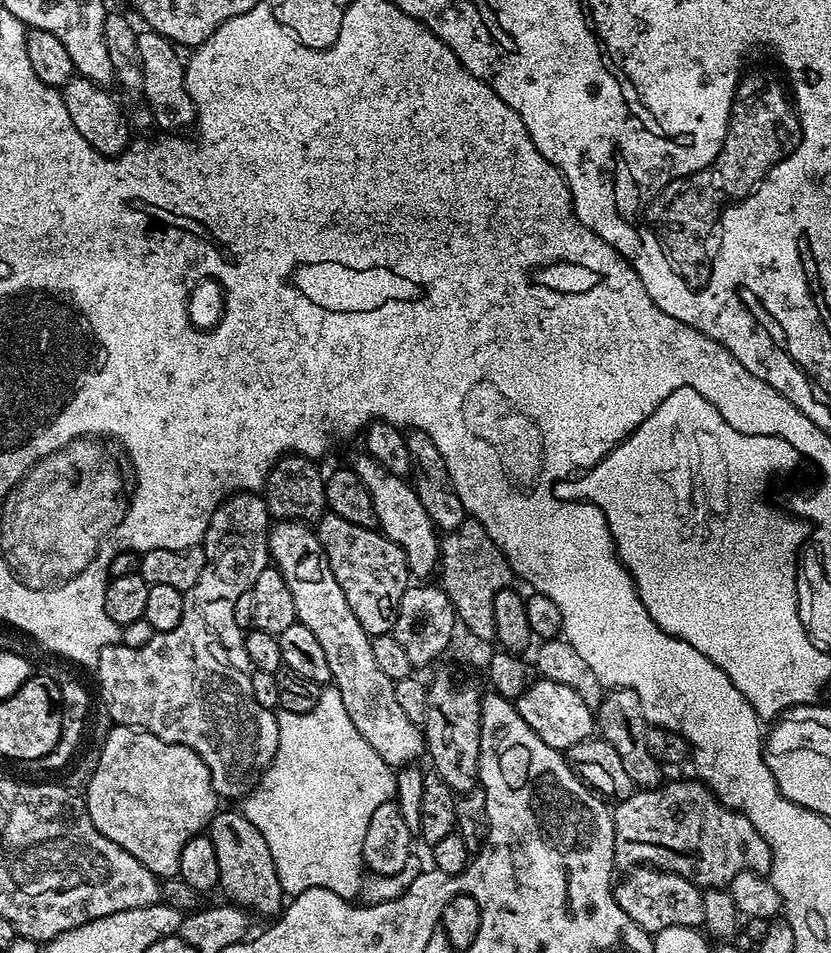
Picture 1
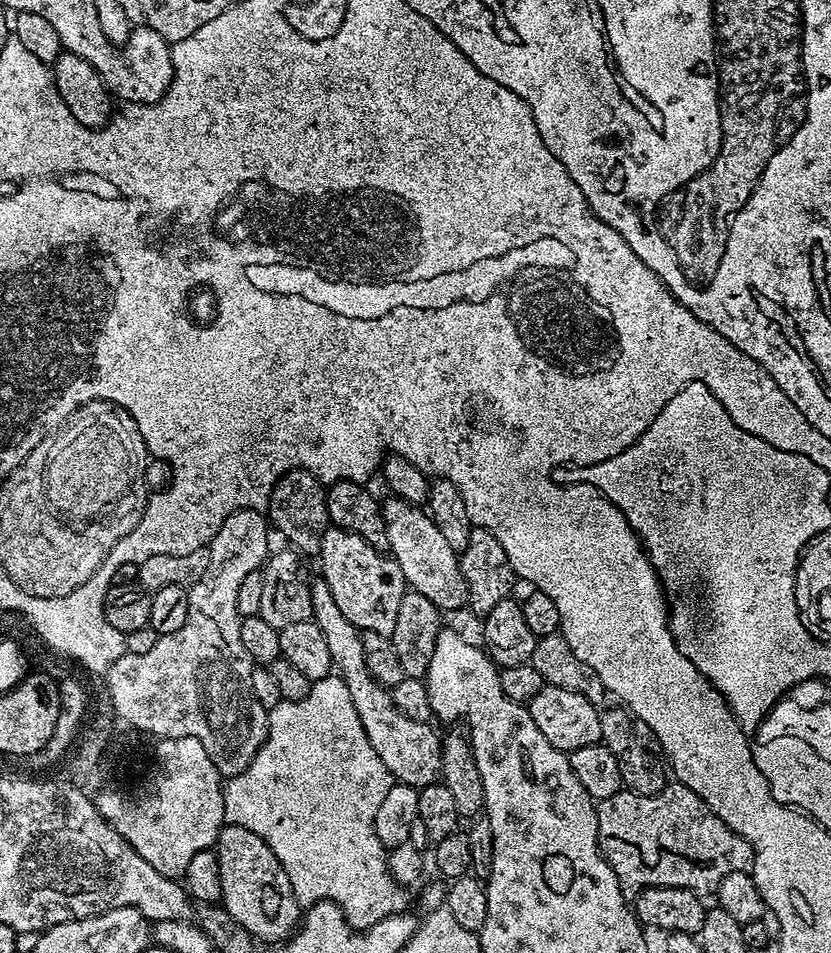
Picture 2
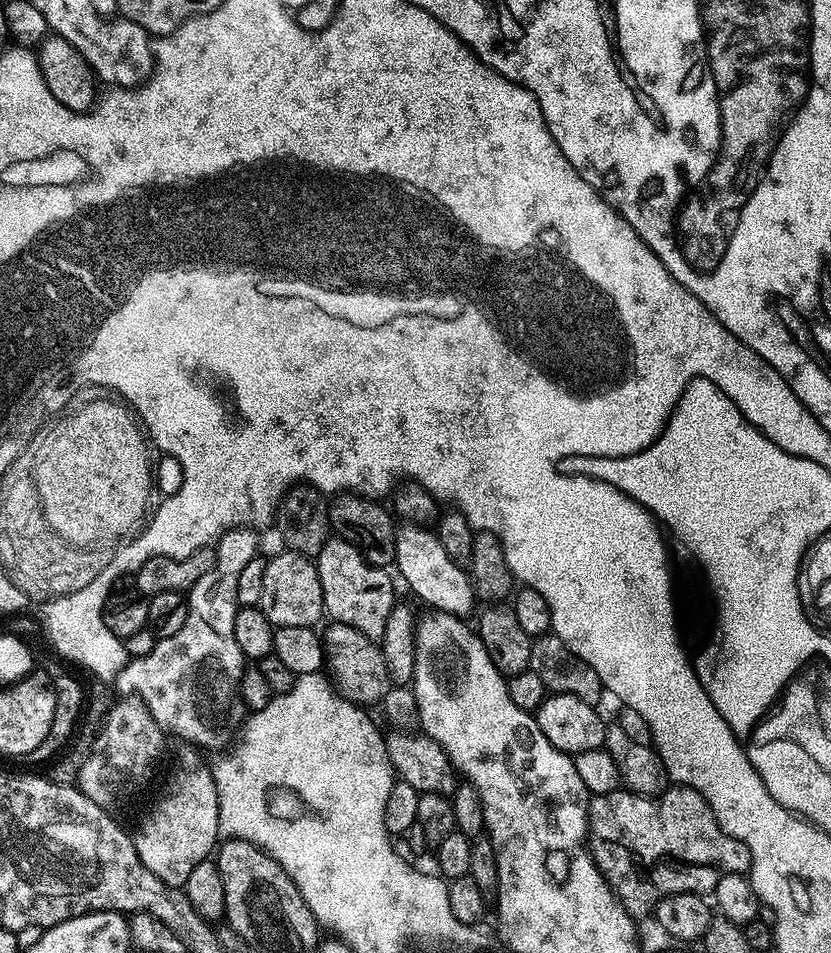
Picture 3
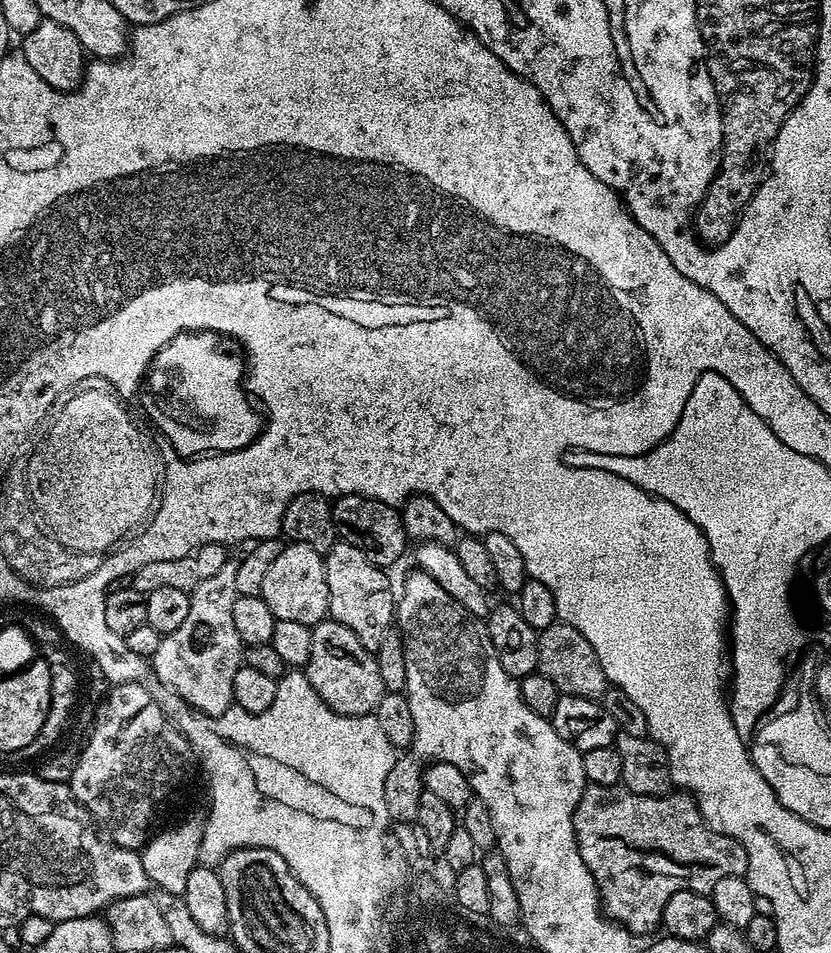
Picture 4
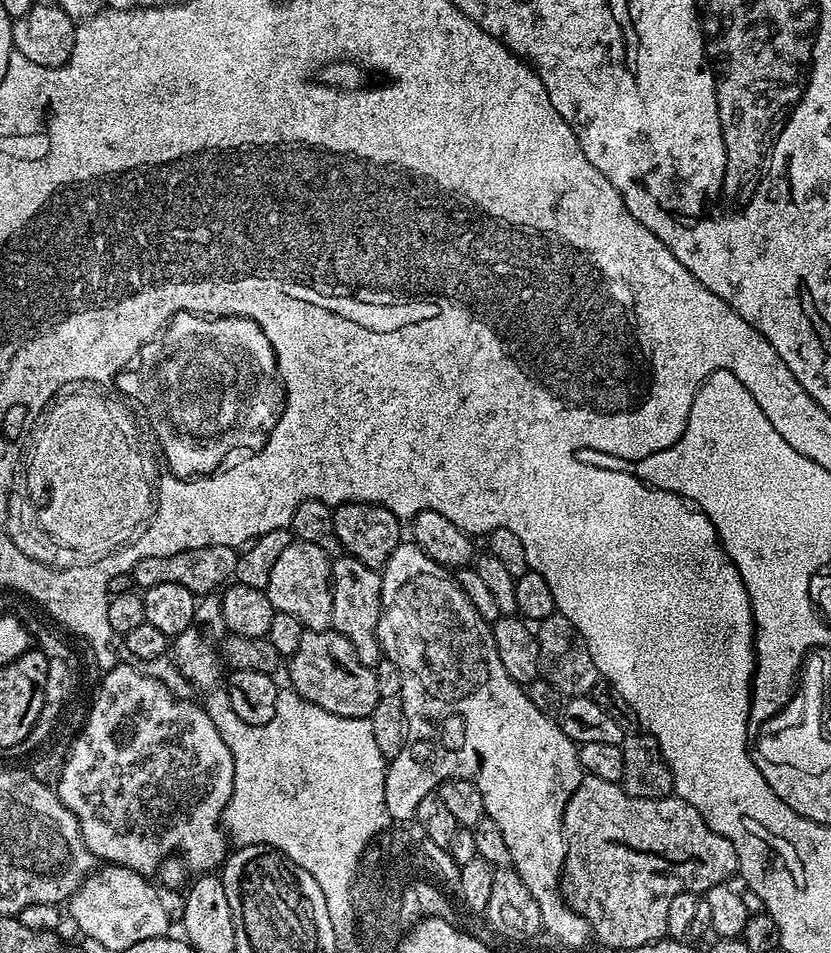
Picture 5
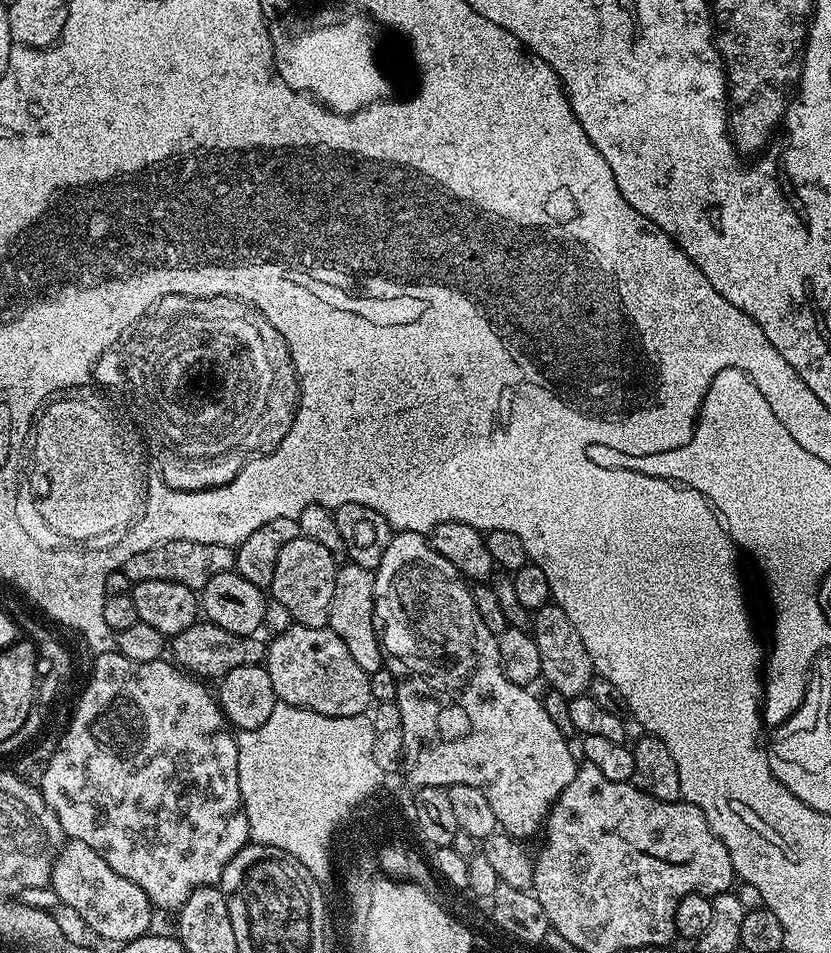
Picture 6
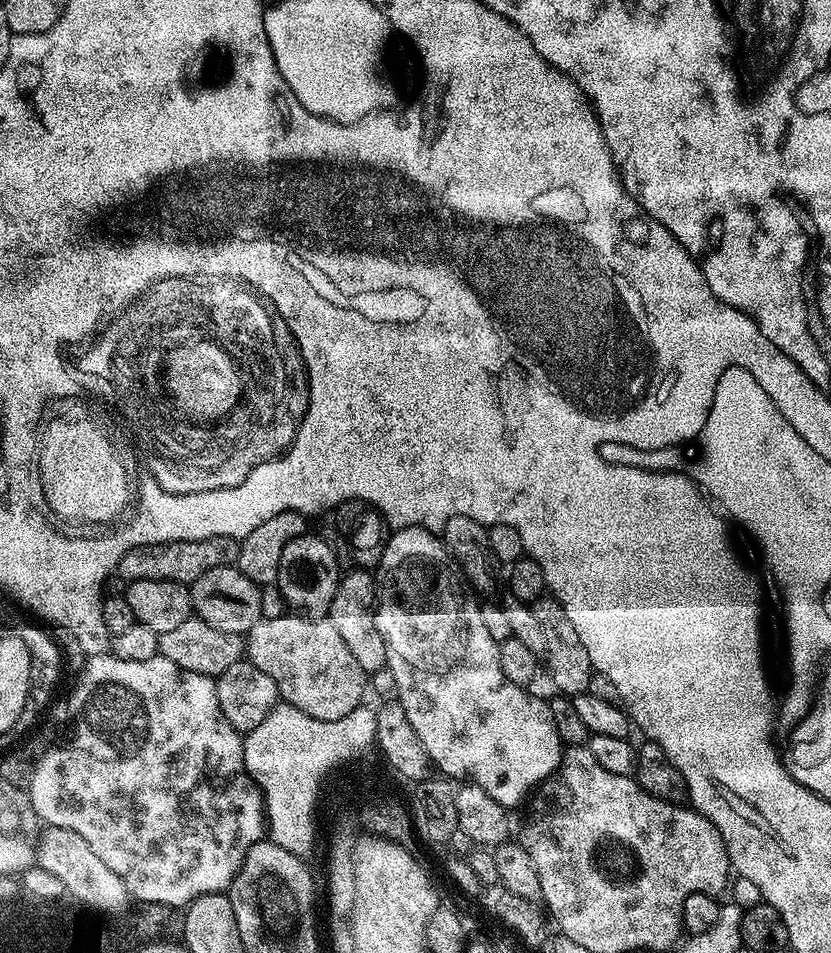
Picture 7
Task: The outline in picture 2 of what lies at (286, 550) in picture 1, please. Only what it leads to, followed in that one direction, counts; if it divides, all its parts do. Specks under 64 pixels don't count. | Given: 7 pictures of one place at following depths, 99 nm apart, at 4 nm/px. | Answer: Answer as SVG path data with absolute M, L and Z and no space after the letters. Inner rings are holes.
M322 578L313 579L312 619L326 634L326 642L330 646L330 658L335 671L346 682L346 690L350 690L350 698L354 701L354 710L358 710L358 718L362 720L362 730L366 730L366 738L370 738L370 746L378 758L382 758L382 766L390 770L393 781L408 784L414 789L422 789L441 779L442 766L441 733L432 729L431 723L414 722L414 718L406 718L398 706L394 706L391 691L380 684L370 674L366 666L366 654L362 650L362 633L350 622L346 622L342 610L334 603L334 594L330 594L330 586Z

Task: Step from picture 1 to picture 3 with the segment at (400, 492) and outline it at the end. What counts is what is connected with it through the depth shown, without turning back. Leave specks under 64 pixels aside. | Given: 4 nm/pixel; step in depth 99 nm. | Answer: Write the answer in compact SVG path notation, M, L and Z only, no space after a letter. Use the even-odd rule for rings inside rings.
M404 526L396 533L396 558L394 568L400 571L402 579L408 583L408 588L420 600L425 600L428 606L439 612L449 612L461 618L471 617L471 612L477 611L476 603L478 597L475 587L470 579L469 573L461 565L455 564L446 554L446 549L442 547L442 542L436 536L435 531L424 526Z

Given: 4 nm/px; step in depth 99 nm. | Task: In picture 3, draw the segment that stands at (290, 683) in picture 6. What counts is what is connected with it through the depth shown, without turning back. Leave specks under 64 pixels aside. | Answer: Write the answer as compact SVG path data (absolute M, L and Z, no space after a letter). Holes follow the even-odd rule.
M335 622L329 623L327 626L328 629L323 629L322 641L324 664L332 688L351 704L361 706L379 705L390 687L386 662L379 647L350 626Z

